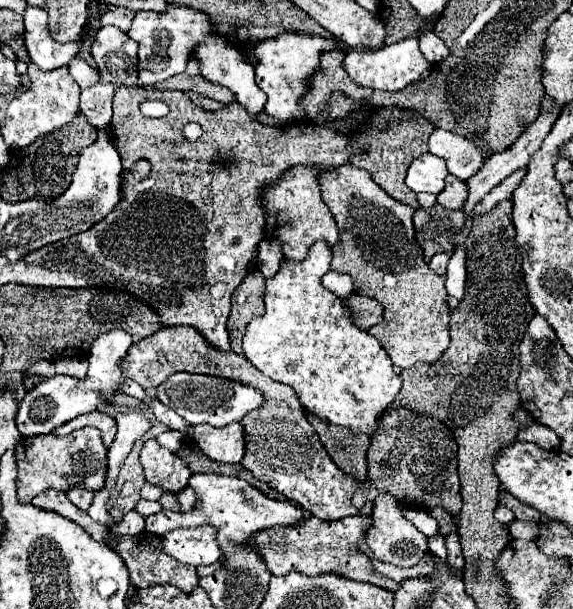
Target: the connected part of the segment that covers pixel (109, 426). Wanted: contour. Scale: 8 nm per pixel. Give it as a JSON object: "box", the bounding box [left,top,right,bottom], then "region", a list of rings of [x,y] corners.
{"box":[53,411,117,447],"region":[[[95,411],[95,413],[87,413],[87,415],[81,415],[81,417],[69,421],[67,425],[55,429],[53,433],[55,435],[65,435],[65,433],[71,433],[75,427],[97,427],[101,431],[103,443],[107,447],[113,443],[113,437],[115,437],[115,431],[117,431],[117,423],[115,423],[115,419],[111,415]]]}

